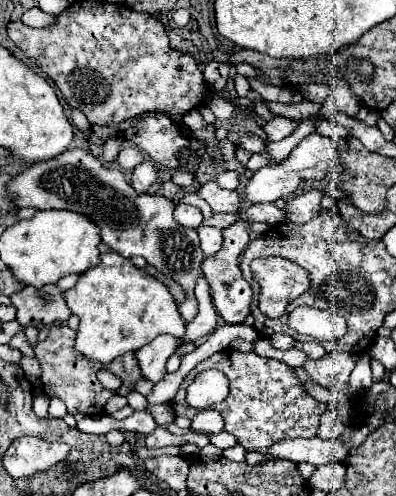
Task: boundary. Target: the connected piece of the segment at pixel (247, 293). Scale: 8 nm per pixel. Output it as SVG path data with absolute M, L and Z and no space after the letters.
M234 222L230 228L222 230L222 234L224 234L222 250L218 254L214 254L212 258L206 258L204 264L202 264L202 270L204 270L204 276L206 276L206 280L210 284L210 290L212 290L212 302L216 306L216 310L220 312L220 316L224 318L224 322L226 324L242 324L244 318L250 312L248 304L252 300L252 288L242 278L240 268L238 268L238 256L250 242L250 238L248 238L248 224Z

